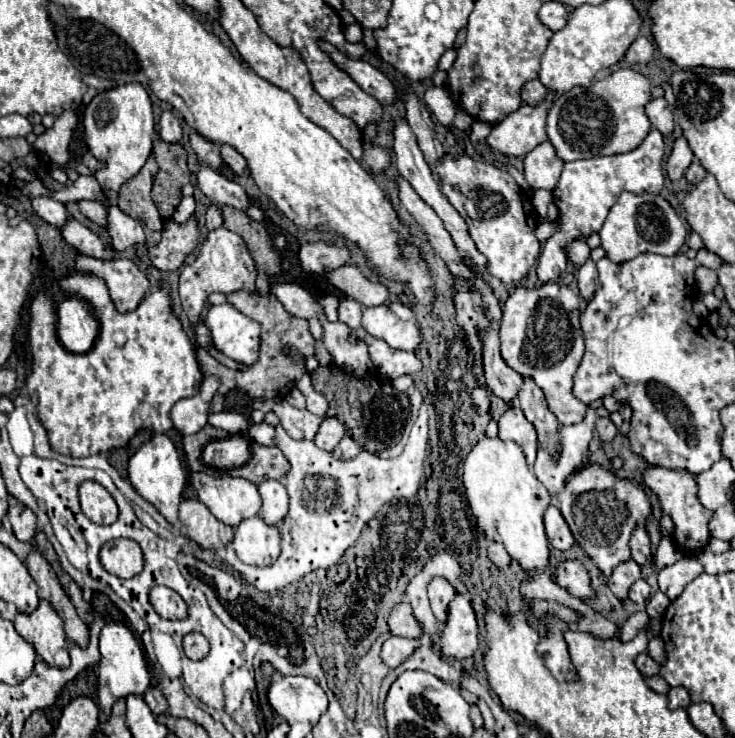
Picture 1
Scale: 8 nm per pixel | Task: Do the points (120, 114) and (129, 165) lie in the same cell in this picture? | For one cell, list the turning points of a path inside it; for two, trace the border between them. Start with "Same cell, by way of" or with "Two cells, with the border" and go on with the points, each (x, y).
Same cell, by way of (129, 132), (122, 158)

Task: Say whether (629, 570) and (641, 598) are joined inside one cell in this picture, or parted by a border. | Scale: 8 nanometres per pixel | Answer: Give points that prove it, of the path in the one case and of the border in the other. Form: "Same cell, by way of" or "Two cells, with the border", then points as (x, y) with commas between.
Two cells, with the border (628, 599), (629, 588), (631, 588), (631, 586), (637, 580), (640, 580), (642, 578)

